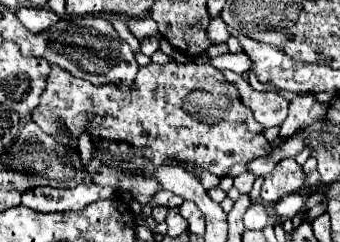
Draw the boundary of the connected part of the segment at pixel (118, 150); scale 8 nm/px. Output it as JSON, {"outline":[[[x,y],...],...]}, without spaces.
{"outline":[[[167,63],[167,65],[147,65],[137,73],[133,87],[125,85],[103,85],[95,87],[85,79],[69,75],[65,69],[53,65],[47,87],[41,95],[41,103],[33,111],[33,121],[45,131],[53,133],[57,119],[63,119],[71,135],[77,139],[81,131],[89,133],[95,149],[101,153],[113,153],[121,159],[147,157],[155,165],[165,163],[167,157],[177,157],[187,163],[187,167],[203,167],[215,175],[225,175],[233,163],[249,163],[251,159],[269,155],[273,151],[271,143],[263,135],[263,127],[253,119],[251,111],[241,105],[237,87],[229,83],[221,69],[211,63]]]}

